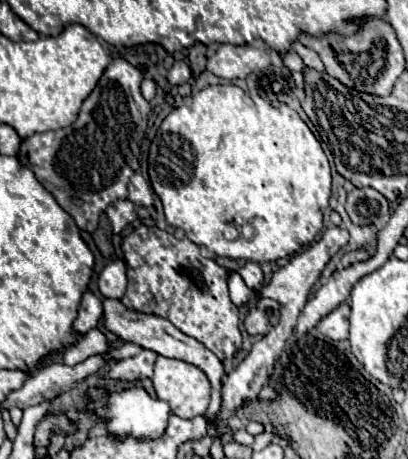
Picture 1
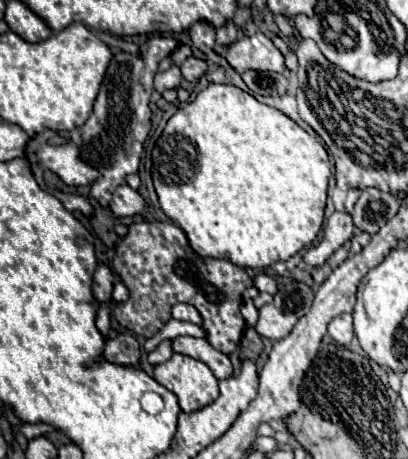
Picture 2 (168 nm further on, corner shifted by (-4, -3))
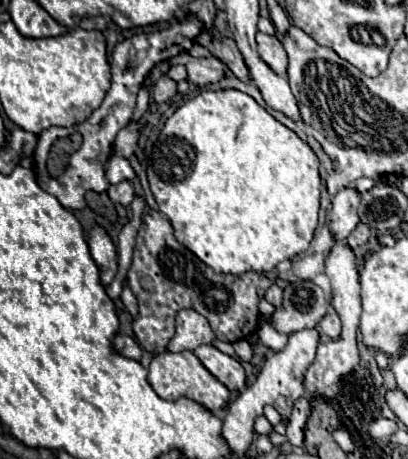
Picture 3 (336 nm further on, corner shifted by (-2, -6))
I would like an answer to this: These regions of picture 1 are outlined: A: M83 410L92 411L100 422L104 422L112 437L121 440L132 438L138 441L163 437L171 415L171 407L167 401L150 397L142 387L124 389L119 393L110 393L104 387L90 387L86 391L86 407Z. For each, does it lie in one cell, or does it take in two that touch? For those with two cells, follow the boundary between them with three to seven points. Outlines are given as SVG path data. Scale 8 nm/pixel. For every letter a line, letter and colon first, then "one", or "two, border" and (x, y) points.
A: one

